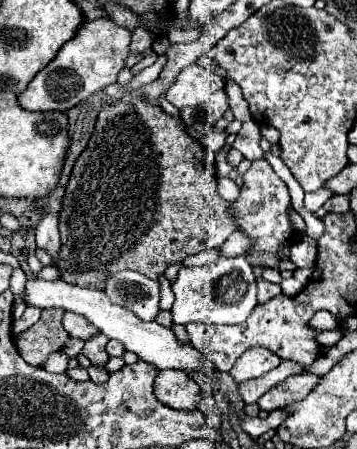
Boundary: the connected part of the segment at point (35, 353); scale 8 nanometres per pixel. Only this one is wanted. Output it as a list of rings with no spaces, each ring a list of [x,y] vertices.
[[[62,309],[42,311],[40,319],[26,331],[16,335],[18,353],[26,359],[26,363],[40,367],[52,351],[62,349],[68,333],[62,329]]]

